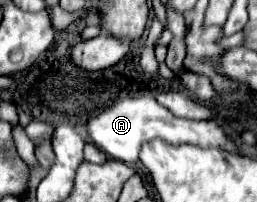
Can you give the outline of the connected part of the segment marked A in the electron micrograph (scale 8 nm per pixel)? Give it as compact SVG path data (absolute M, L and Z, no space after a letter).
M126 97L114 101L108 109L104 109L100 115L90 117L86 121L86 129L94 141L94 145L106 153L112 159L124 161L128 165L138 163L140 147L144 141L150 139L164 139L168 143L194 143L200 147L220 147L228 151L238 151L236 145L224 135L224 129L218 127L214 121L194 121L194 119L180 119L174 117L166 107L162 107L154 97Z

